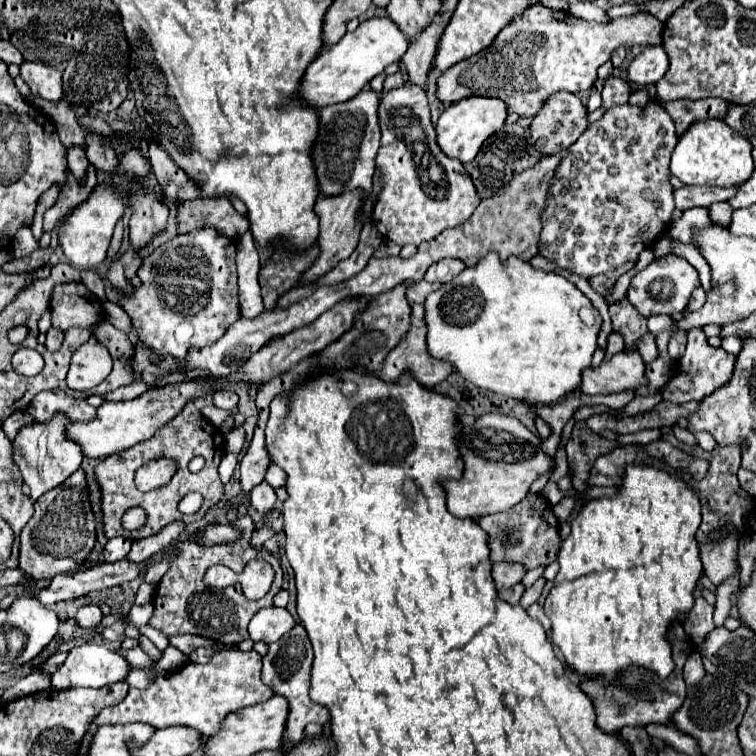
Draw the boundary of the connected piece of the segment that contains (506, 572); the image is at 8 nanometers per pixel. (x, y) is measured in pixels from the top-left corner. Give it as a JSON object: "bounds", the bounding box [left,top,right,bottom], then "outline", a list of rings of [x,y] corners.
{"bounds":[491,562,525,590],"outline":[[[499,562],[499,564],[491,566],[491,576],[495,580],[497,590],[505,590],[505,588],[511,588],[513,584],[521,582],[525,572],[523,572],[523,566],[519,566],[519,564]]]}

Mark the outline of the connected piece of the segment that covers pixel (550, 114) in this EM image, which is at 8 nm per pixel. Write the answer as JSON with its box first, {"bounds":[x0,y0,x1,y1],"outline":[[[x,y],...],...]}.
{"bounds":[529,92,587,154],"outline":[[[555,92],[551,94],[551,98],[547,98],[539,114],[533,116],[533,122],[529,126],[531,144],[541,154],[555,154],[569,148],[585,132],[587,126],[587,106],[571,92]]]}

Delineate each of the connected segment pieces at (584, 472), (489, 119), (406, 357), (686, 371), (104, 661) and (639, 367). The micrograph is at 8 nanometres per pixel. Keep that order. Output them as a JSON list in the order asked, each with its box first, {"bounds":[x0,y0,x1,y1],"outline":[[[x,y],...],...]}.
[{"bounds":[565,420,619,492],"outline":[[[579,420],[571,432],[571,438],[565,446],[567,460],[569,460],[569,474],[573,480],[573,486],[583,492],[587,488],[587,478],[593,462],[601,454],[609,454],[619,444],[615,440],[605,440],[599,434],[591,432],[585,420]]]},{"bounds":[435,96,507,164],"outline":[[[481,96],[463,98],[451,104],[447,110],[443,110],[443,114],[437,120],[435,130],[439,148],[449,158],[459,158],[463,164],[467,164],[477,156],[481,144],[505,124],[505,118],[507,118],[507,106],[499,98],[481,98]]]},{"bounds":[379,326,453,388],"outline":[[[425,326],[411,328],[399,346],[395,346],[395,350],[391,350],[391,354],[383,360],[379,378],[385,382],[399,382],[399,378],[409,370],[409,374],[425,388],[433,388],[443,382],[453,372],[453,366],[427,354],[425,336]]]},{"bounds":[663,328,735,404],"outline":[[[691,328],[687,332],[687,350],[685,350],[683,358],[679,360],[675,374],[663,388],[663,400],[675,402],[675,404],[703,400],[703,396],[715,392],[719,386],[723,386],[727,380],[731,380],[733,364],[735,364],[733,354],[727,354],[723,348],[709,346],[705,332],[701,328]]]},{"bounds":[53,644,129,688],"outline":[[[79,644],[53,674],[53,688],[101,688],[125,680],[127,672],[129,664],[117,652],[99,644]]]},{"bounds":[581,352,647,394],"outline":[[[617,352],[613,358],[603,360],[597,368],[587,368],[581,374],[583,394],[611,394],[627,388],[637,390],[647,384],[645,362],[639,352]]]}]

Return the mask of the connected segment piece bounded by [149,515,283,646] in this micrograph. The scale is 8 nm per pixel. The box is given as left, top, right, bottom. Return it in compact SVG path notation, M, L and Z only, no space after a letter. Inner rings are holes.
M249 515L239 516L231 525L237 527L242 532L241 538L235 543L213 544L213 546L199 546L189 540L179 540L177 544L183 548L173 548L171 554L175 558L169 564L167 574L159 580L153 596L153 616L149 620L149 626L161 630L165 636L175 636L175 634L199 634L205 638L211 638L223 646L235 646L241 640L247 640L247 624L253 618L253 614L261 608L273 606L275 594L281 590L283 584L283 572L279 566L279 560L271 556L267 550L255 550L251 546L251 537L255 531L254 522ZM253 558L263 558L275 568L275 580L273 580L273 592L267 592L261 600L247 600L241 592L239 584L227 586L227 588L209 588L203 582L203 574L207 568L215 564L223 564L237 574L243 572L245 564Z

